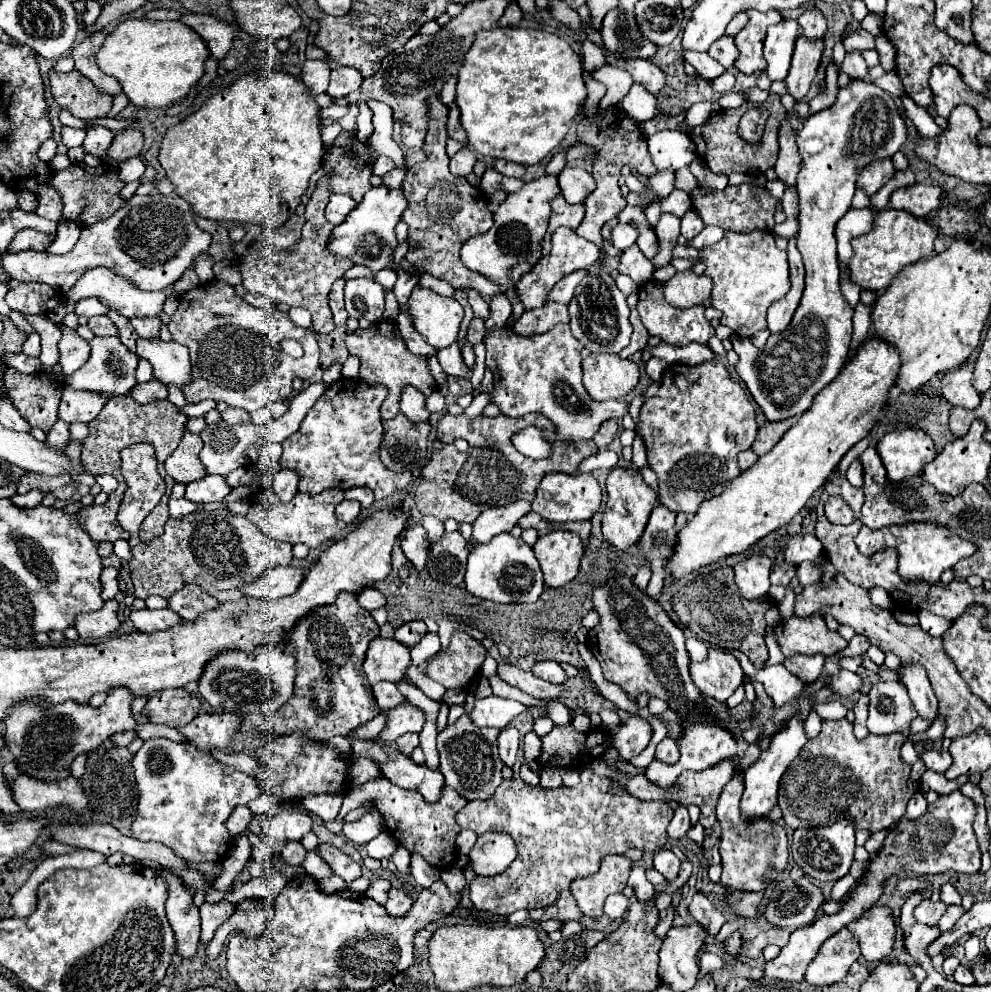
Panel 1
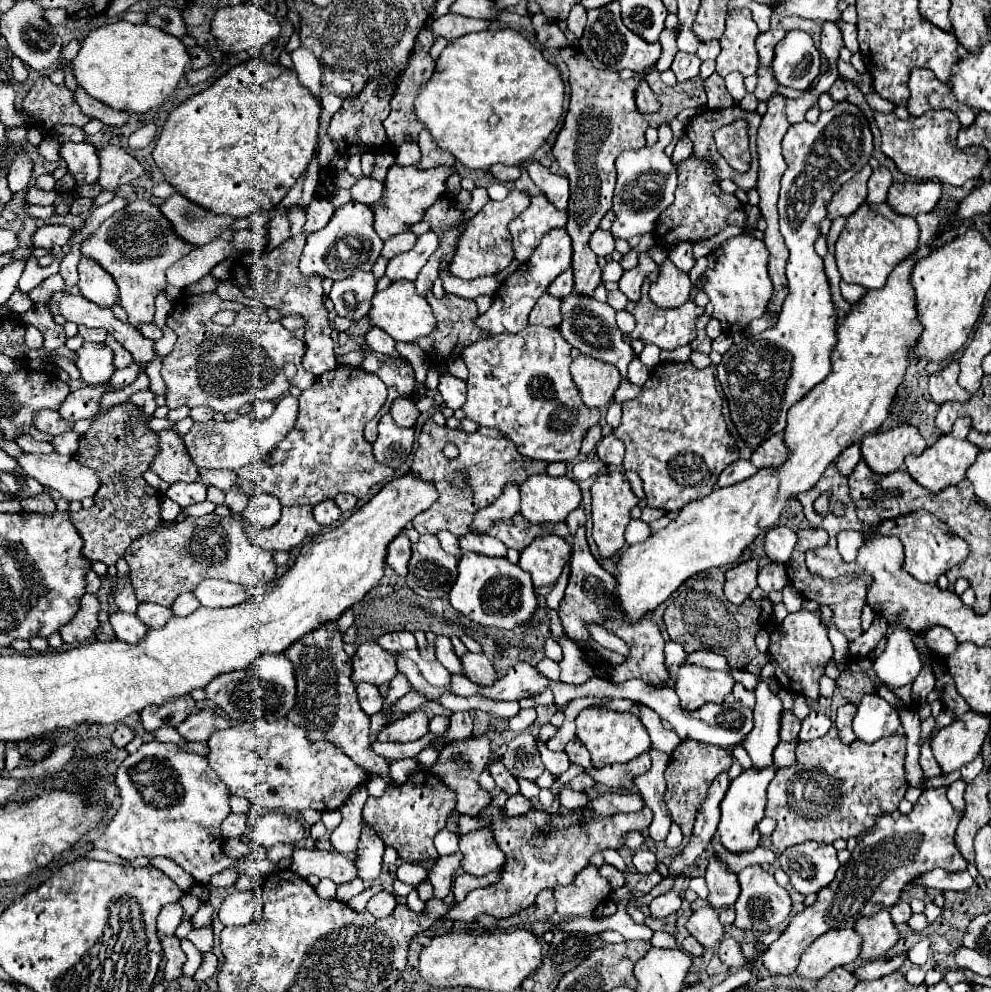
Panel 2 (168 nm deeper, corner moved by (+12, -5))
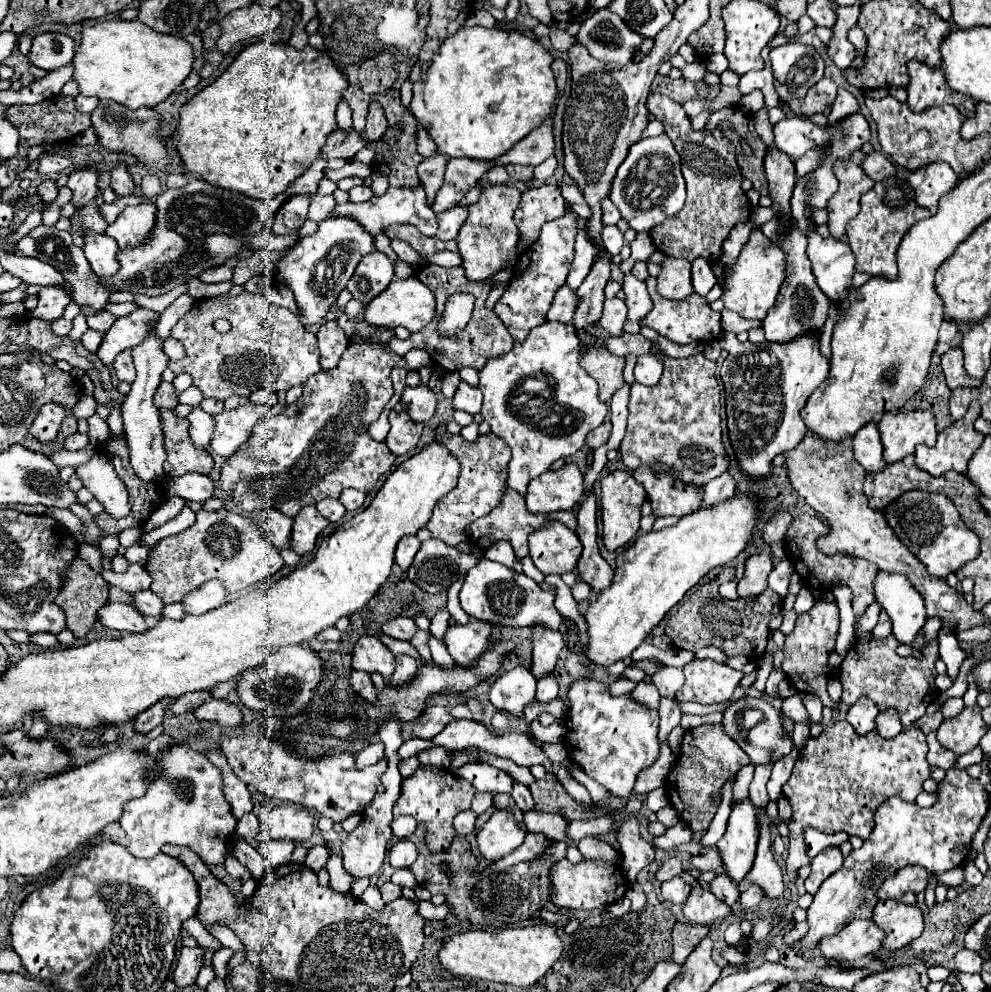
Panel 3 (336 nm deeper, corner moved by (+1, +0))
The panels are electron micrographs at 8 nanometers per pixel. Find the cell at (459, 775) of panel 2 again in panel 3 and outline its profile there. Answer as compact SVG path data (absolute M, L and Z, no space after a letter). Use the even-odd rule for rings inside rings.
M477 792L475 798L473 798L473 802L471 802L471 810L473 810L475 814L481 814L481 812L485 812L491 804L493 804L493 794L481 794L481 792Z

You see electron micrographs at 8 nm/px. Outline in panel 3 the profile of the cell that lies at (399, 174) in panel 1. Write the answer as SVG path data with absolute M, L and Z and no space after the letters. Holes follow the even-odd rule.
M361 184L361 186L355 186L349 190L349 198L351 198L351 202L365 202L365 200L373 198L373 190L369 186Z

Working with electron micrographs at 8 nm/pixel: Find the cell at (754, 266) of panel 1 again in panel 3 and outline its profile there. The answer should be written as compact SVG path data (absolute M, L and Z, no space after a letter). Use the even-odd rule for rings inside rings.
M757 228L751 232L749 242L743 246L737 264L731 266L731 272L723 284L723 304L727 310L737 312L747 320L763 320L767 310L775 304L779 288L785 280L785 254L781 248L775 248L767 236Z

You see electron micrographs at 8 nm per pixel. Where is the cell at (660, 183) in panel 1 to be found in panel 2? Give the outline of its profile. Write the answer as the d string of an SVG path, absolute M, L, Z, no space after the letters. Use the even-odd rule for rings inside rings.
M662 125L658 129L658 141L654 147L642 147L638 151L624 151L616 159L616 171L618 171L618 181L614 189L614 207L612 211L616 213L616 219L612 223L612 235L630 239L634 235L644 235L650 233L656 225L656 219L660 213L672 205L674 201L674 191L676 191L676 167L672 165L672 159L664 153L666 145L672 141L672 131L670 125Z

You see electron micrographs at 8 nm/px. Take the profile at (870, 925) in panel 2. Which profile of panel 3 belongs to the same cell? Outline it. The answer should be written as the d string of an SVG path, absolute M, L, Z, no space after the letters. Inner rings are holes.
M879 900L873 922L885 932L881 944L885 950L903 948L923 932L923 912L917 906L905 906L897 900Z

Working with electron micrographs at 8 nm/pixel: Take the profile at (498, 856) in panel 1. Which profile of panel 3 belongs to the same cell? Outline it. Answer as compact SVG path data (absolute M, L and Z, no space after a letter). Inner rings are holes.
M497 810L477 832L477 844L485 860L497 862L523 844L527 832L507 810Z

